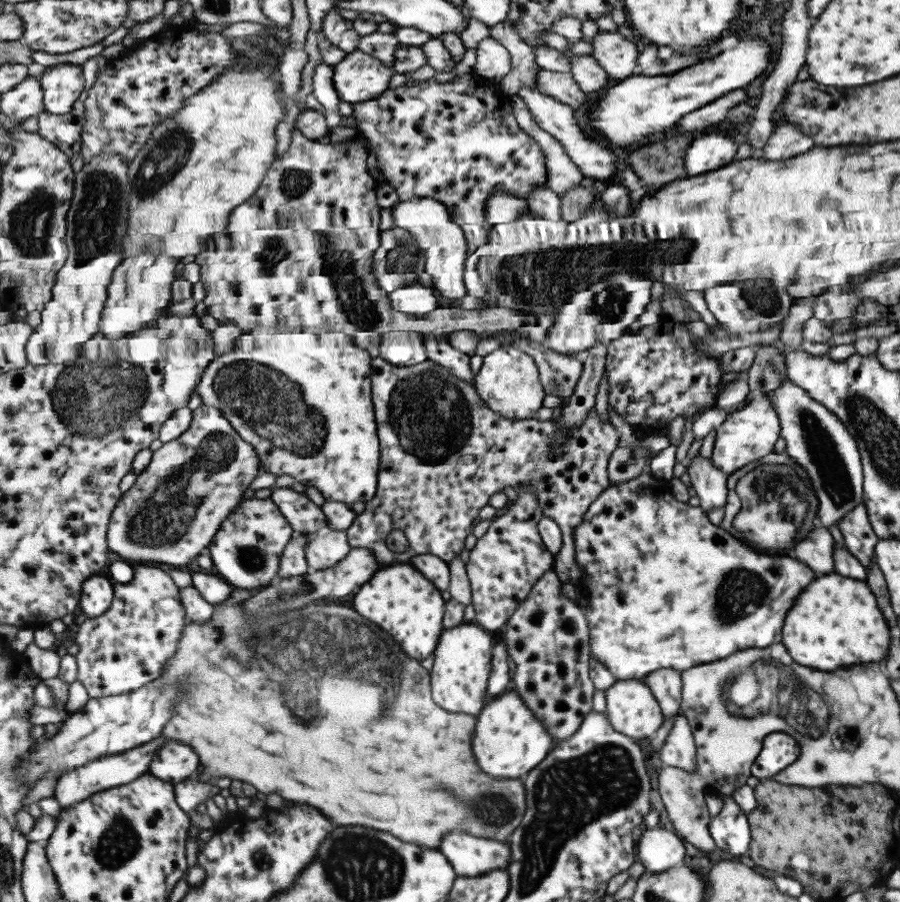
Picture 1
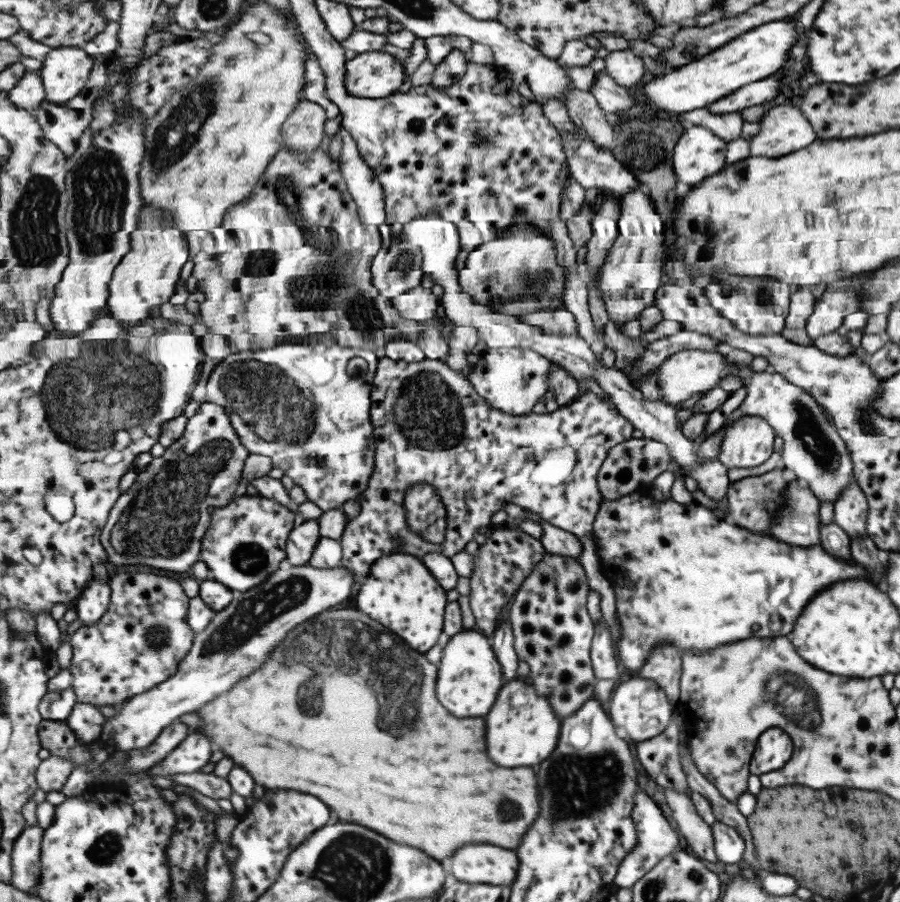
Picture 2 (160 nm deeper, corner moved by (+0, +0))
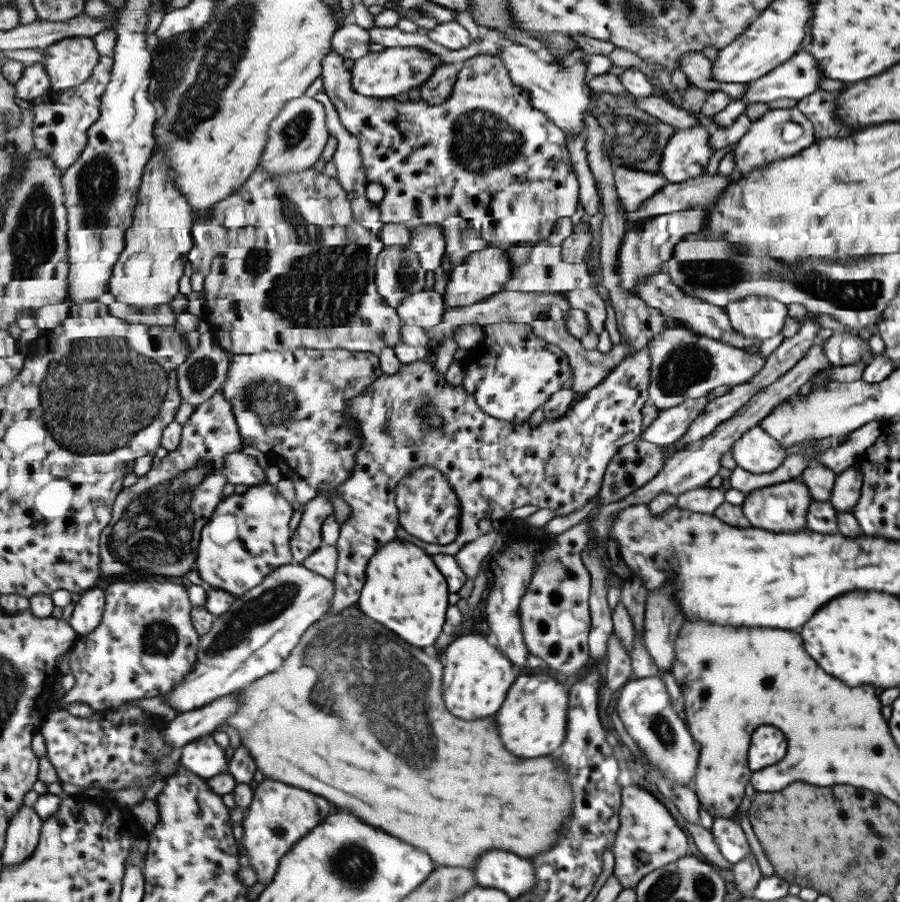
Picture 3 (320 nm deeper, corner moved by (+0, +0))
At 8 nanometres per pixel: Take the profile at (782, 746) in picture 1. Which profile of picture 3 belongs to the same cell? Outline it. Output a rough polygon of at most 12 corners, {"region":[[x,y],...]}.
{"region":[[755,727],[746,752],[749,772],[783,758],[778,728]]}

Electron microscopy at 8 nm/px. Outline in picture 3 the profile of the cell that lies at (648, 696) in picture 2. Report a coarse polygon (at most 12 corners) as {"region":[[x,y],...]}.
{"region":[[632,678],[613,702],[642,752],[677,785],[700,748],[665,680]]}

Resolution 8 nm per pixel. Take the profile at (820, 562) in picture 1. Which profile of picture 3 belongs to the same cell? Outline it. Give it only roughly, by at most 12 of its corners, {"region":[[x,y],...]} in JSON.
{"region":[[799,477],[751,490],[739,506],[751,527],[805,527],[811,498]]}

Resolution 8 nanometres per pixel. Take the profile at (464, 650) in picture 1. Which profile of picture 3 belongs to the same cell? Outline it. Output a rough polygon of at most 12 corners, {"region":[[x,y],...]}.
{"region":[[490,636],[445,648],[447,708],[493,716],[518,677]]}

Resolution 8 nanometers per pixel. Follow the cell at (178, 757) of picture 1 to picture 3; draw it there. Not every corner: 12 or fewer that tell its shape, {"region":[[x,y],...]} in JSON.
{"region":[[212,735],[181,748],[180,762],[201,778],[229,772]]}

